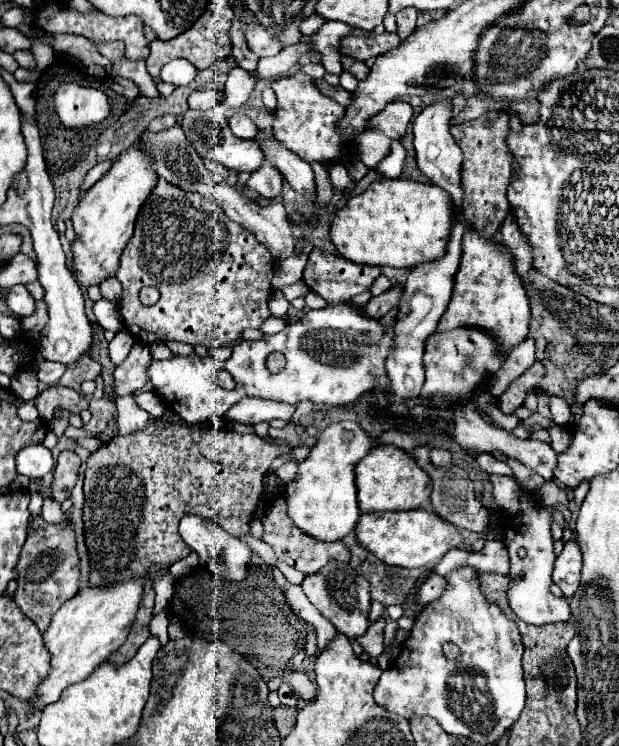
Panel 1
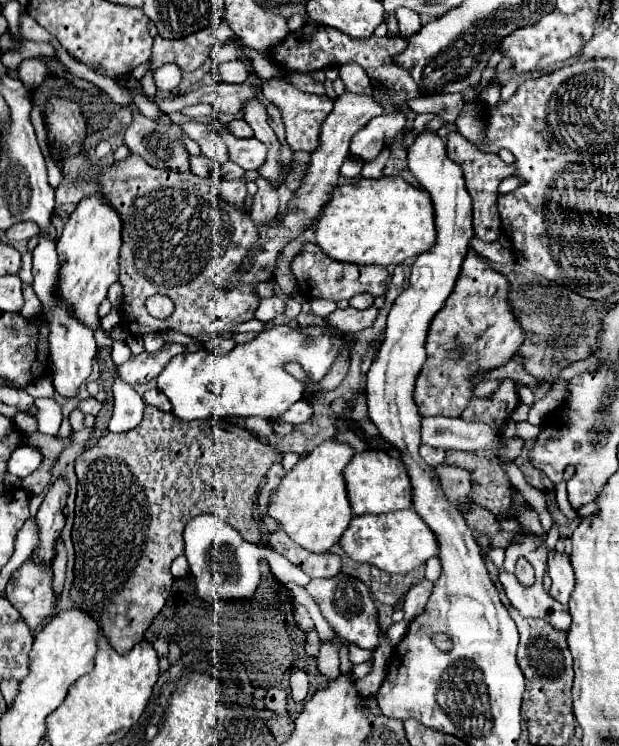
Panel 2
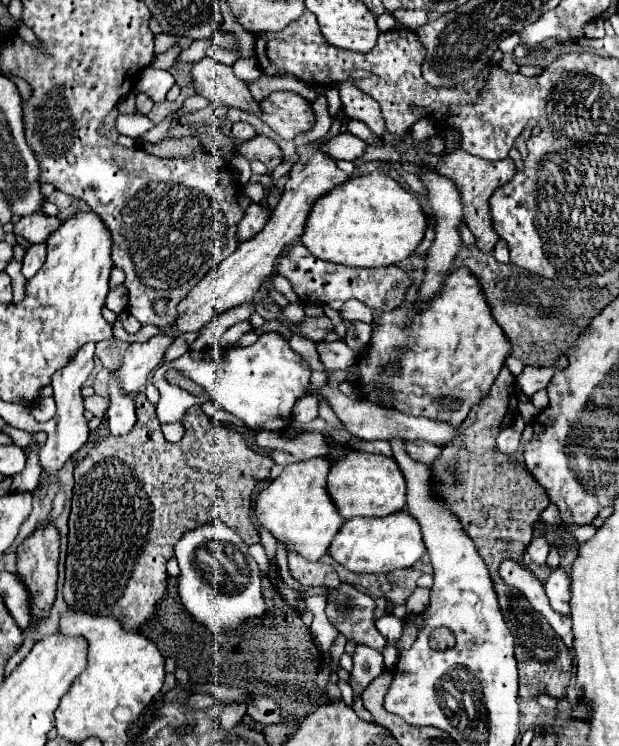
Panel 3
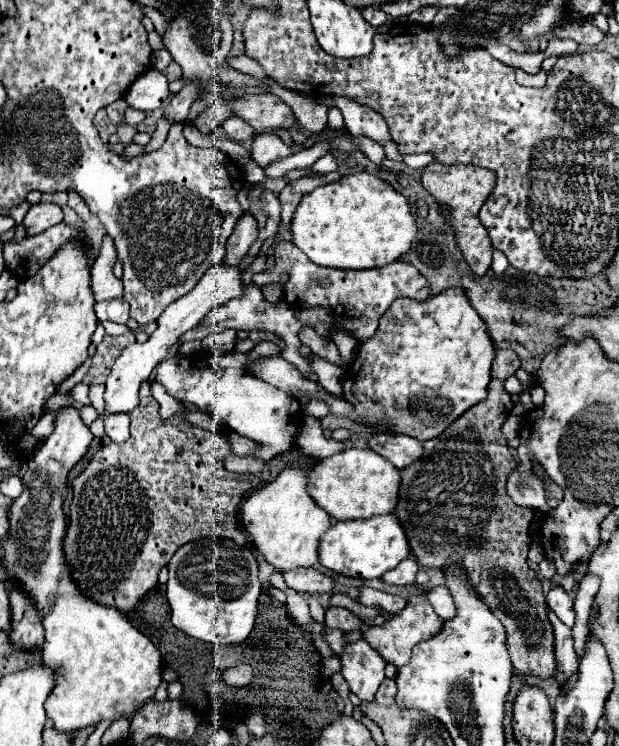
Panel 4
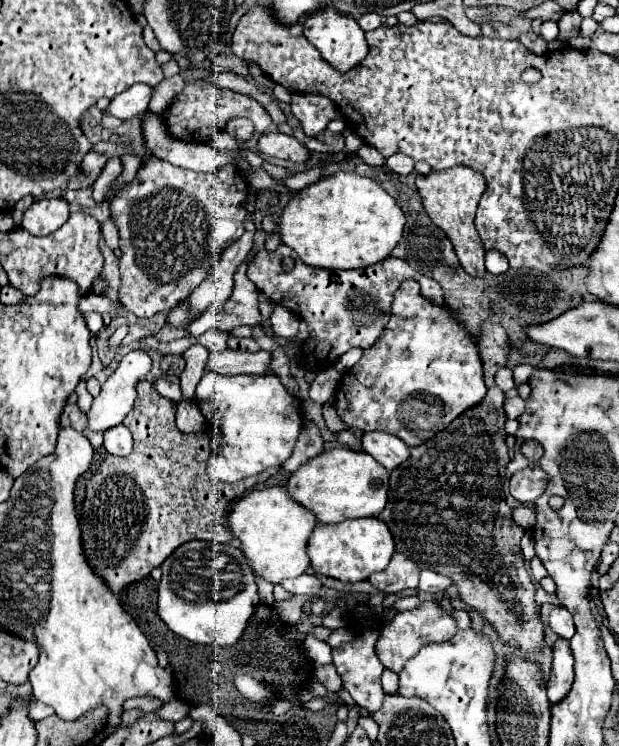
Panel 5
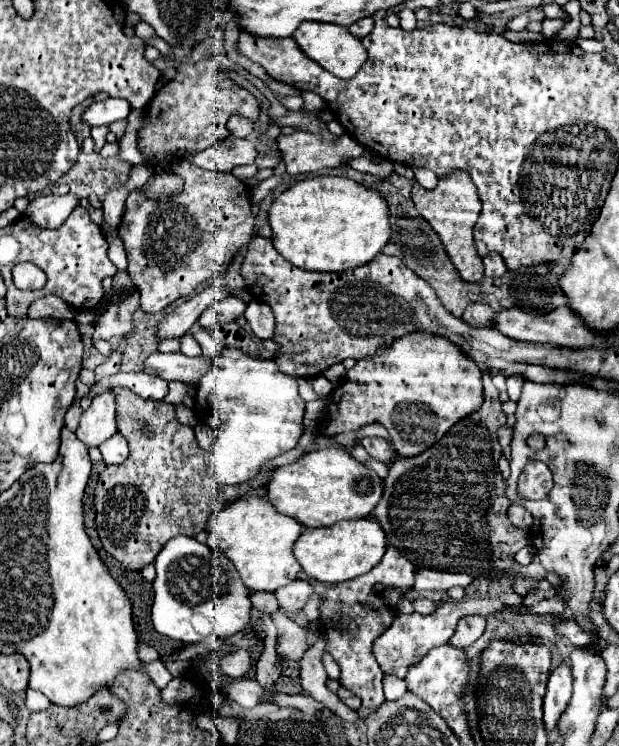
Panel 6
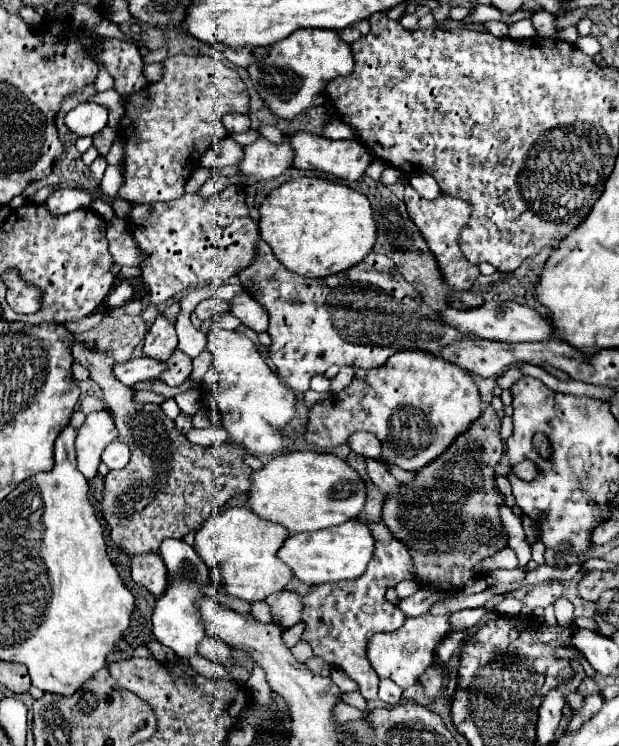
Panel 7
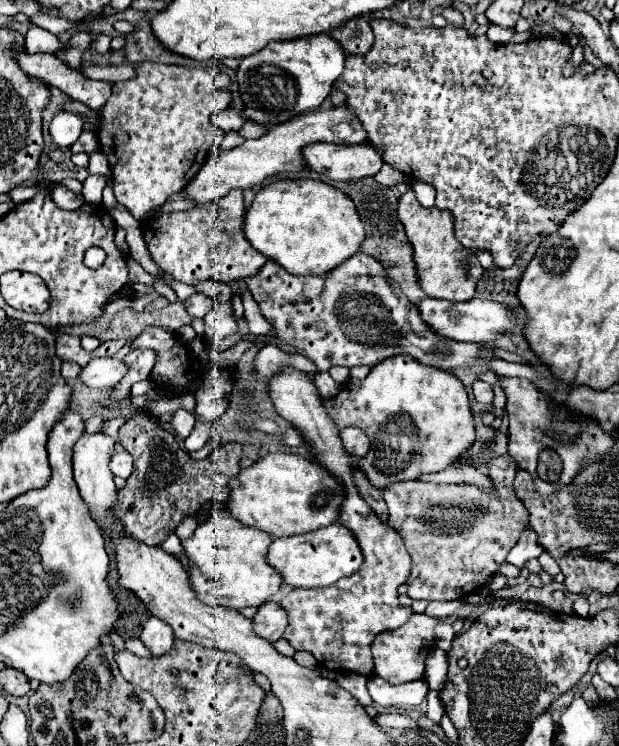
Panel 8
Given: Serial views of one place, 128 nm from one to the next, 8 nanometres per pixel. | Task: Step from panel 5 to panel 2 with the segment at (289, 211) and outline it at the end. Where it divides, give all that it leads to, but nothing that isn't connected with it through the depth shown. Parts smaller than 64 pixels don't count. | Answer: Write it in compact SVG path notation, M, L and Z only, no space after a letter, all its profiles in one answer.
M384 176L378 180L360 178L356 182L338 186L332 200L324 206L320 220L316 224L316 242L330 258L340 262L380 264L380 266L402 264L408 258L416 258L418 254L428 252L436 244L432 198L426 190L408 184L402 176Z

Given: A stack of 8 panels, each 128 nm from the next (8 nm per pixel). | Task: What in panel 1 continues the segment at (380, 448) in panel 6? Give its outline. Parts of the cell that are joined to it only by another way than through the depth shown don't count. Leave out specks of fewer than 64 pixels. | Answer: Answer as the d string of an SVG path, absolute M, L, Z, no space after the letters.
M434 448L434 450L430 450L430 460L432 460L434 466L444 468L452 462L452 452L444 450L444 448Z

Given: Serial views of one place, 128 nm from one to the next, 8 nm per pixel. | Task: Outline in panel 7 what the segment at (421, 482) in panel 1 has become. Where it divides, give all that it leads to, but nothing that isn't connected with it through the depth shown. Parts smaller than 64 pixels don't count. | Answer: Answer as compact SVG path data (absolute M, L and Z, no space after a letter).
M288 452L274 456L262 470L252 474L250 488L250 508L264 520L272 520L288 528L290 534L298 532L316 532L330 526L338 526L346 520L356 518L366 504L366 480L342 458L324 452Z

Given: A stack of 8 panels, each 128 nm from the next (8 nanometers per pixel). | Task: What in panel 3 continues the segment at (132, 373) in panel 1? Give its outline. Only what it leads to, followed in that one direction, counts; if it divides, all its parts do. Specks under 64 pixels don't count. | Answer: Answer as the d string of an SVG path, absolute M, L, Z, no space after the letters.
M194 332L192 334L180 334L178 338L174 338L174 342L164 352L164 362L172 362L172 360L180 358L184 352L188 352L188 348L196 336L198 336L198 332L196 334Z

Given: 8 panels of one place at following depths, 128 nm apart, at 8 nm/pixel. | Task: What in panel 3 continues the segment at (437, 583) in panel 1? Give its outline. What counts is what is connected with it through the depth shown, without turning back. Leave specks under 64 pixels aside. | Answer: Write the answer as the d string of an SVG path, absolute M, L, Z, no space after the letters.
M416 588L414 592L412 592L412 598L408 598L406 600L406 612L408 612L408 616L410 614L422 614L426 608L428 608L428 596L430 596L430 590L428 588Z

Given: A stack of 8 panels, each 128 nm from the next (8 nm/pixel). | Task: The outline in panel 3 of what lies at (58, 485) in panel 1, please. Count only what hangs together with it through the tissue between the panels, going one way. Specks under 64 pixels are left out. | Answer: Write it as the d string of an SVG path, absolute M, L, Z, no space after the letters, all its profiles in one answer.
M54 524L38 526L30 532L30 536L18 546L16 550L18 562L16 562L16 574L22 576L24 584L30 590L32 596L32 616L34 618L46 618L52 602L56 598L56 580L58 580L58 554L60 554L60 534Z

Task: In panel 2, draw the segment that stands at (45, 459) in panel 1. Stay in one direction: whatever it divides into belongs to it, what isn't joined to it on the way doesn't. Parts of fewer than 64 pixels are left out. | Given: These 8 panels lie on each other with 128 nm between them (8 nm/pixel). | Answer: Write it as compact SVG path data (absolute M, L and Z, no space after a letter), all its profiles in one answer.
M20 446L12 452L10 460L8 460L8 472L18 476L18 478L26 478L30 476L34 470L40 468L44 460L44 454L40 452L40 448L34 446Z

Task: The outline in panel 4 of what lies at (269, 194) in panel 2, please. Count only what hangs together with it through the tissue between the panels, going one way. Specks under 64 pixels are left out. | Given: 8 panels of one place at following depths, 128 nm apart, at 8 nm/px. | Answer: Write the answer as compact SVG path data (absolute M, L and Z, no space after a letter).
M244 212L240 216L240 220L236 222L232 236L228 238L228 244L226 244L228 252L226 252L226 258L222 264L226 264L226 266L238 264L256 238L258 238L258 222L250 212Z

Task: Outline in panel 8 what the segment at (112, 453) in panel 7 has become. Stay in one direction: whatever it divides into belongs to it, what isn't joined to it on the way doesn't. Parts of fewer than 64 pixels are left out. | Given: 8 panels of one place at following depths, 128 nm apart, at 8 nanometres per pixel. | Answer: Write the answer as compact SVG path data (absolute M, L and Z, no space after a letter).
M118 450L110 460L110 470L120 478L128 478L132 472L132 456L126 450Z

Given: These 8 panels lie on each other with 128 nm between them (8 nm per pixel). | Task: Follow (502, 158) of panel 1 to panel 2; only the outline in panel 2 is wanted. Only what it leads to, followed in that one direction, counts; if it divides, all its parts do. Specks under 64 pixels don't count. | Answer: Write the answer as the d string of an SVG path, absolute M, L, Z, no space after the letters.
M450 132L446 138L448 144L448 156L458 162L464 170L464 180L466 180L466 188L472 196L472 222L474 222L474 234L482 240L482 242L494 242L500 234L502 234L502 224L500 224L500 214L496 208L496 200L498 200L498 186L504 178L514 174L514 168L510 168L508 164L504 164L500 160L498 154L486 154L480 152L470 140L466 140L460 132Z

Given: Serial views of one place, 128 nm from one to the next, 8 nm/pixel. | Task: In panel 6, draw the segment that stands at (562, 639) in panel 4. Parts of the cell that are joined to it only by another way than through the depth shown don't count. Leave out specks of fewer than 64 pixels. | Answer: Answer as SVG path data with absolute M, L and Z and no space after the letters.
M562 662L548 680L548 690L544 696L544 726L552 730L556 726L558 716L564 712L568 700L572 696L572 674L570 666Z

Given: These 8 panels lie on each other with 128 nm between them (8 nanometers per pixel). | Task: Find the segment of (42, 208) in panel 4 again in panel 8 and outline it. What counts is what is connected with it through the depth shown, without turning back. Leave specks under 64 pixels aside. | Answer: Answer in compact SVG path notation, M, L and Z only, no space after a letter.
M60 184L52 190L52 200L62 210L78 210L84 204L84 198L80 194L74 194L74 192L70 192L68 188L64 188Z

